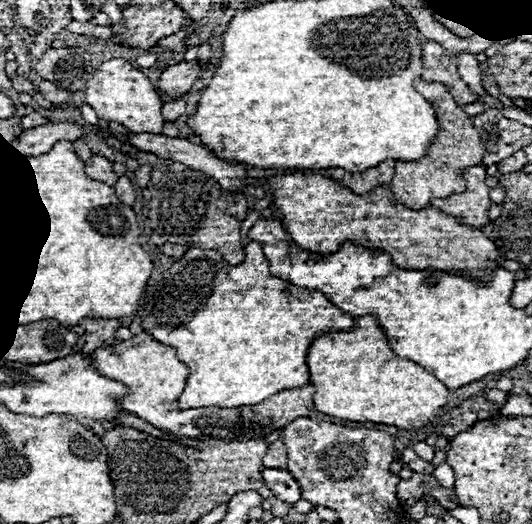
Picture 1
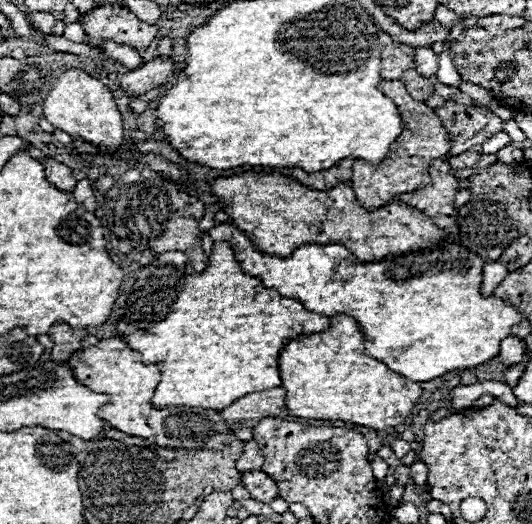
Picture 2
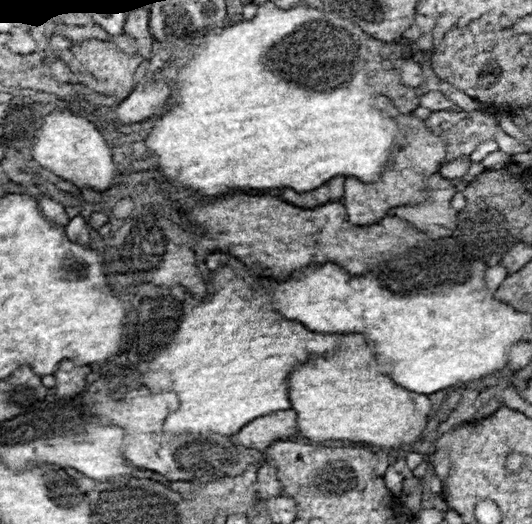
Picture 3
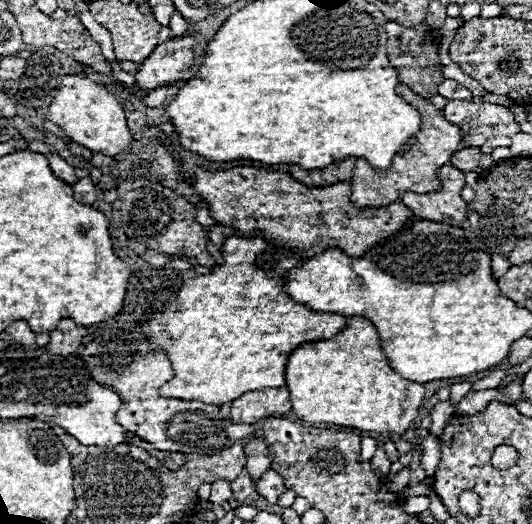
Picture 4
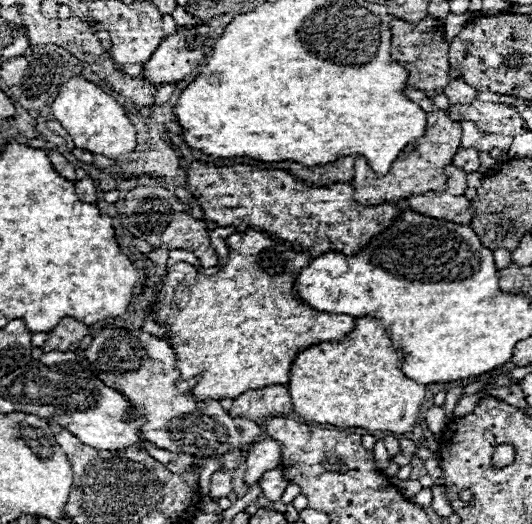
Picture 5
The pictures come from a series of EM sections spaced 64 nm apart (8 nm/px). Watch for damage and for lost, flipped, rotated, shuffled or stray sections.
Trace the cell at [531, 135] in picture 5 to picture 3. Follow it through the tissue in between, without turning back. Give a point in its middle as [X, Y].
[511, 147]

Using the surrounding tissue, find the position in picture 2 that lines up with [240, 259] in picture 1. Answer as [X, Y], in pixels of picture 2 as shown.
[204, 263]

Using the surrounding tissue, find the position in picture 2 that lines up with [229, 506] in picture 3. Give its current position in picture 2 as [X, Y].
[214, 479]

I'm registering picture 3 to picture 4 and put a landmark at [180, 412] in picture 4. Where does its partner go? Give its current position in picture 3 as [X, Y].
[190, 442]

